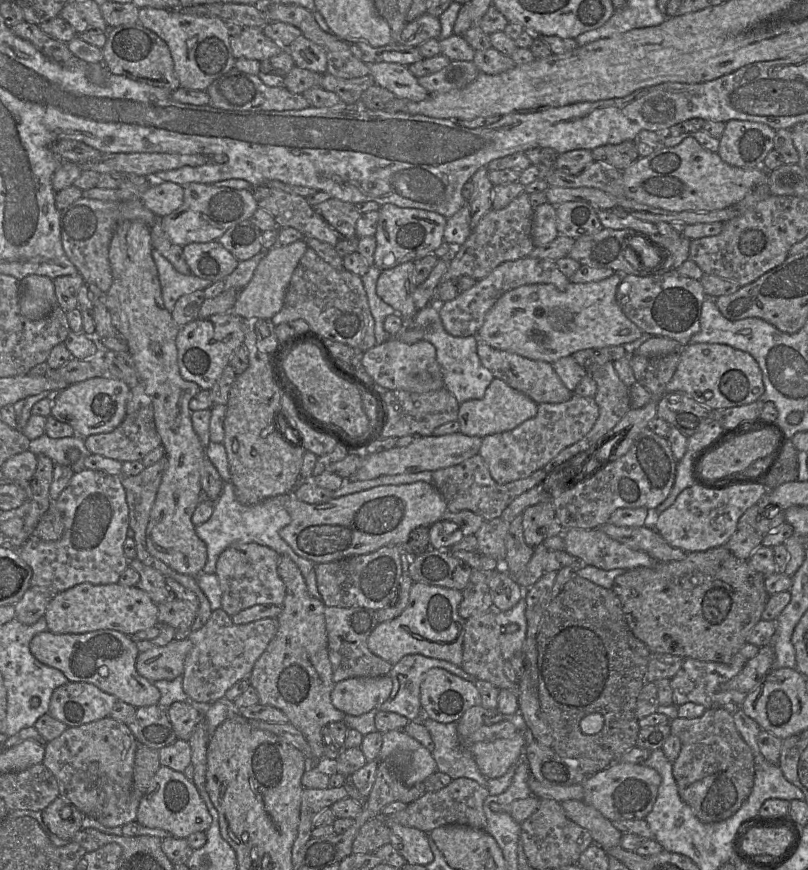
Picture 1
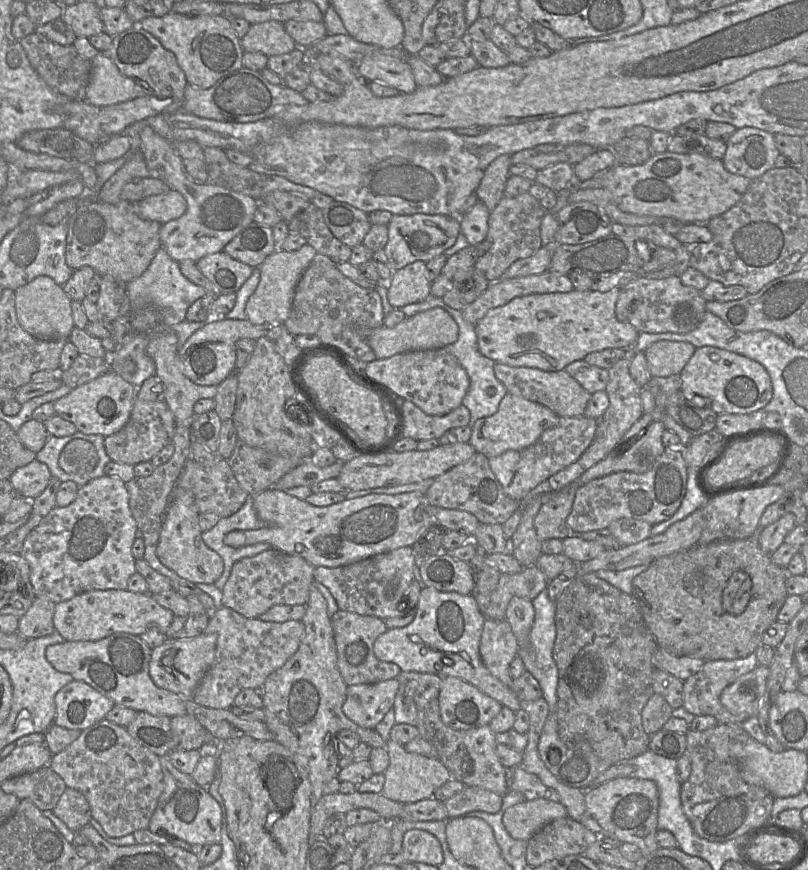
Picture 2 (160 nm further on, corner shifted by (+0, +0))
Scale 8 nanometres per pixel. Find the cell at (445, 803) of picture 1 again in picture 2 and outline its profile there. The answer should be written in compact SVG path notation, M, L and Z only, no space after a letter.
M465 786L465 788L445 800L444 805L448 818L465 816L473 811L497 813L502 807L502 796L479 787Z

